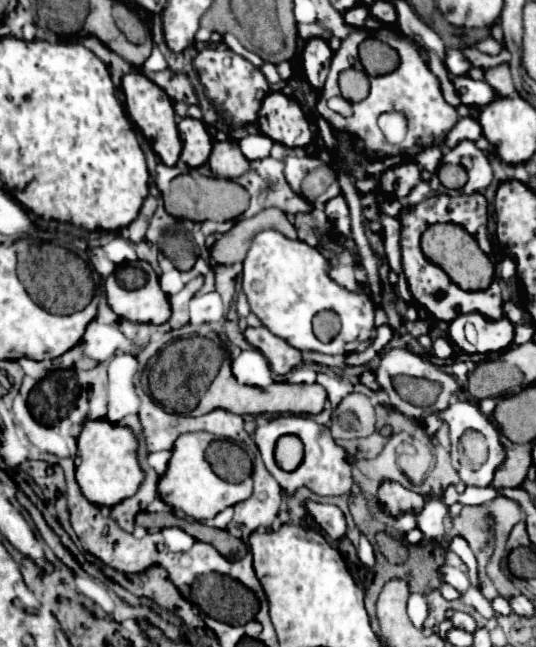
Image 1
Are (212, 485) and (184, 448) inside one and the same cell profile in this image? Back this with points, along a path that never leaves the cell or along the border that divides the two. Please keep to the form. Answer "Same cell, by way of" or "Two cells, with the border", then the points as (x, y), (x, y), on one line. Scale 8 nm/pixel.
Same cell, by way of (198, 467)

